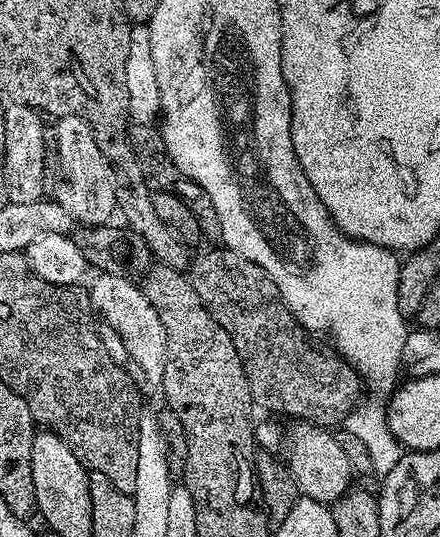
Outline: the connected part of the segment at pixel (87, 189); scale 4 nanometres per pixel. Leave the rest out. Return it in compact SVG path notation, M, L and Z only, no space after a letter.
M63 115L56 120L57 128L52 128L51 135L57 138L57 167L61 170L61 184L57 187L55 201L67 209L71 218L81 225L99 226L108 224L117 211L117 202L115 201L115 177L107 157L103 157L99 145L95 145L95 137L91 133L91 125L83 121L83 117L74 115Z

